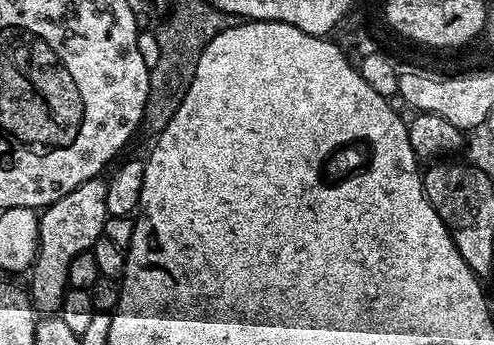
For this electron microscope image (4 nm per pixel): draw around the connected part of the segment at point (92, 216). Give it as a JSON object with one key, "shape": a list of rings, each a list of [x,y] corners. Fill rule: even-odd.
{"shape":[[[101,176],[79,184],[67,192],[67,196],[55,200],[40,211],[37,255],[27,274],[27,293],[38,315],[53,316],[60,311],[63,296],[69,286],[67,264],[71,264],[75,256],[92,251],[95,240],[104,235],[105,219],[108,217],[107,181]]]}

